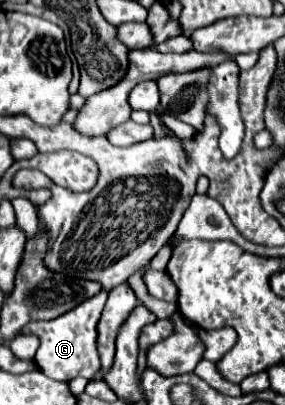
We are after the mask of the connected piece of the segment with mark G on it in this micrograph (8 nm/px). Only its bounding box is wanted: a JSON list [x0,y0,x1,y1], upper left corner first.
[21,289,107,383]

